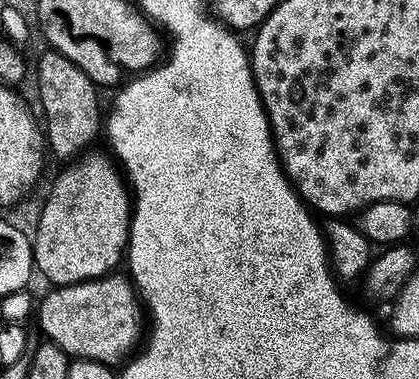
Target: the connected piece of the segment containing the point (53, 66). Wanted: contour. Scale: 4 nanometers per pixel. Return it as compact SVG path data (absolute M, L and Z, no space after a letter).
M44 50L41 54L40 61L34 64L34 76L35 72L36 84L40 87L40 108L45 116L42 128L46 133L47 147L51 155L53 152L58 159L64 160L60 162L75 161L93 147L96 135L102 132L102 108L100 112L97 85L81 68L74 66L70 58L51 50Z

